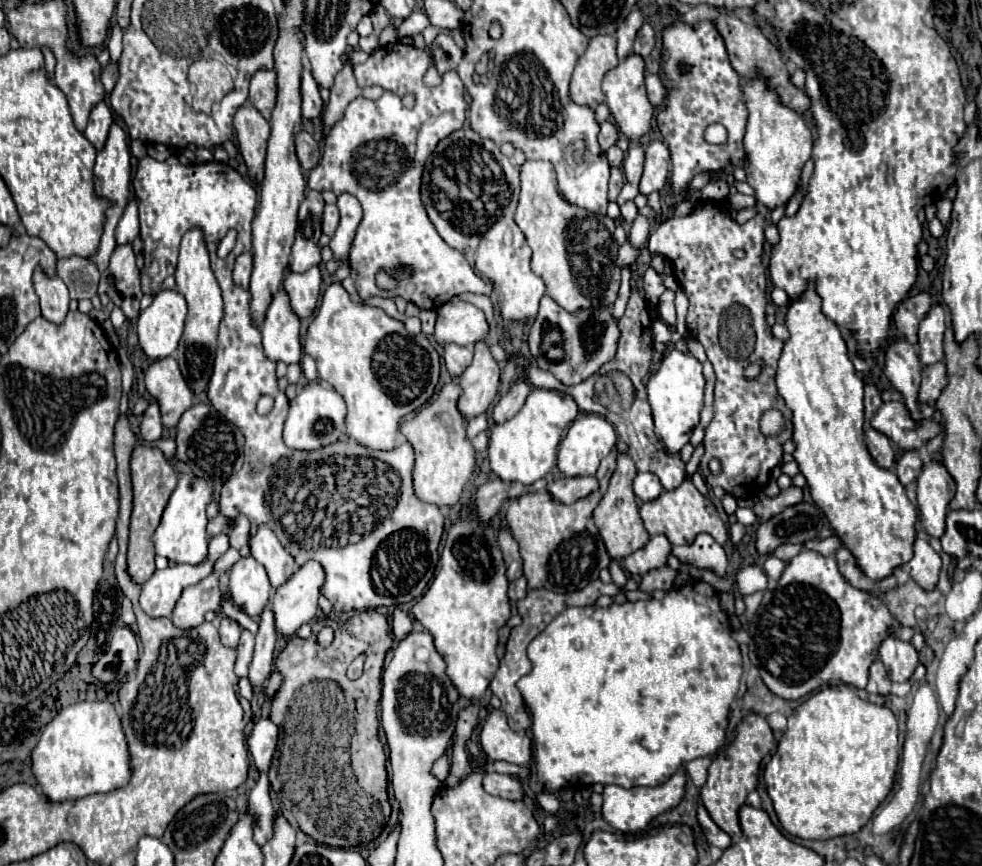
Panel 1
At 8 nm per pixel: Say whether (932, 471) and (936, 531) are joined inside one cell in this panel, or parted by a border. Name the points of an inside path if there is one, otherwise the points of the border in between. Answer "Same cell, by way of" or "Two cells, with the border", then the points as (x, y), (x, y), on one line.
Same cell, by way of (922, 488), (935, 523)

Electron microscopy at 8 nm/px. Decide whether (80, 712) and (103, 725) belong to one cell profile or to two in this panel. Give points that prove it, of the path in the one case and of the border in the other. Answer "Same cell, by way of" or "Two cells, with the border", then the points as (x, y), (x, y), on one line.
Same cell, by way of (94, 729)

